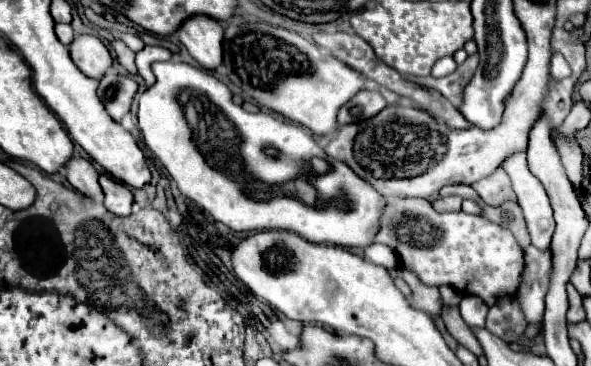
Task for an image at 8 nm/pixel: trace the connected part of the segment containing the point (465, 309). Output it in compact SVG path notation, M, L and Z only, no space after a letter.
M463 295L459 303L459 311L463 320L470 327L485 327L488 306L475 295Z

